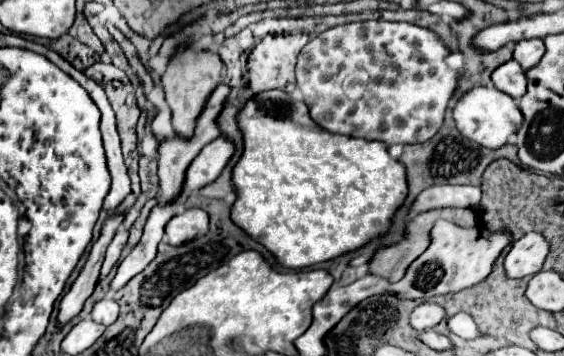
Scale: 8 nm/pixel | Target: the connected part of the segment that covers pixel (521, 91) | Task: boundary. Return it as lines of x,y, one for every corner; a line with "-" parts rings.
515,59
503,63
501,67
497,67
491,75
495,87
507,95
511,95
513,99
521,99
521,95
525,95
525,71
519,67
519,63

